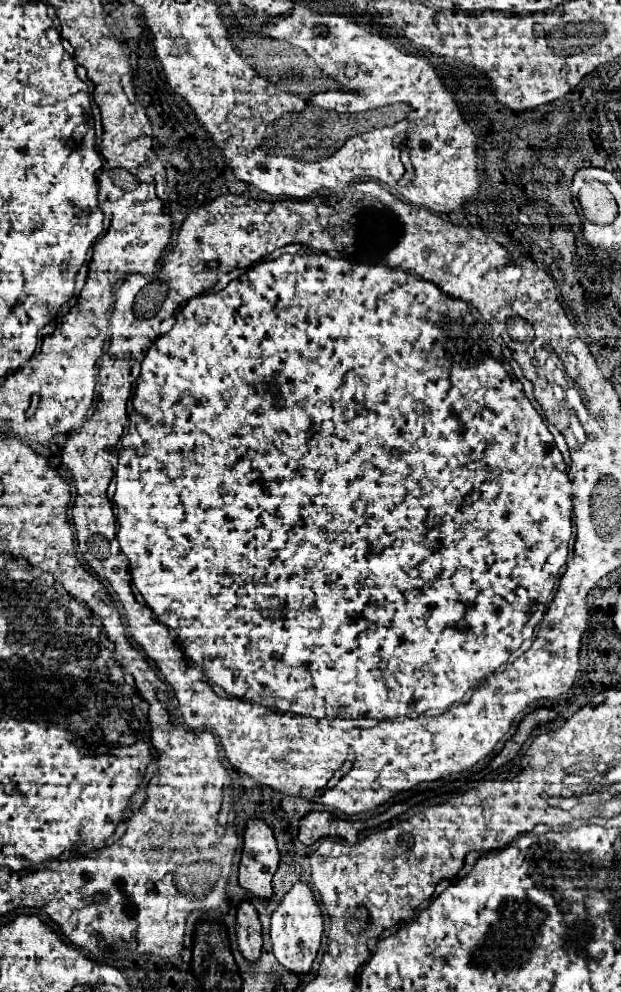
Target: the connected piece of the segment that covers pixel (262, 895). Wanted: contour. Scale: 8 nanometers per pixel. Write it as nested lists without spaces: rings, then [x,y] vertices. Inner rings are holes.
[[[261,819],[247,821],[245,845],[239,863],[239,885],[253,897],[269,901],[273,895],[271,879],[279,867],[279,849],[273,831]]]

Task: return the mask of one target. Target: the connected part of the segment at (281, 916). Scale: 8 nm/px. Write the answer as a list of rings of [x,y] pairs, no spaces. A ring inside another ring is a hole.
[[[305,883],[293,885],[291,891],[285,893],[279,907],[271,915],[273,955],[287,971],[291,971],[295,975],[307,975],[317,957],[321,935],[323,935],[323,915],[321,915],[321,909],[319,909],[309,885],[305,885]]]

